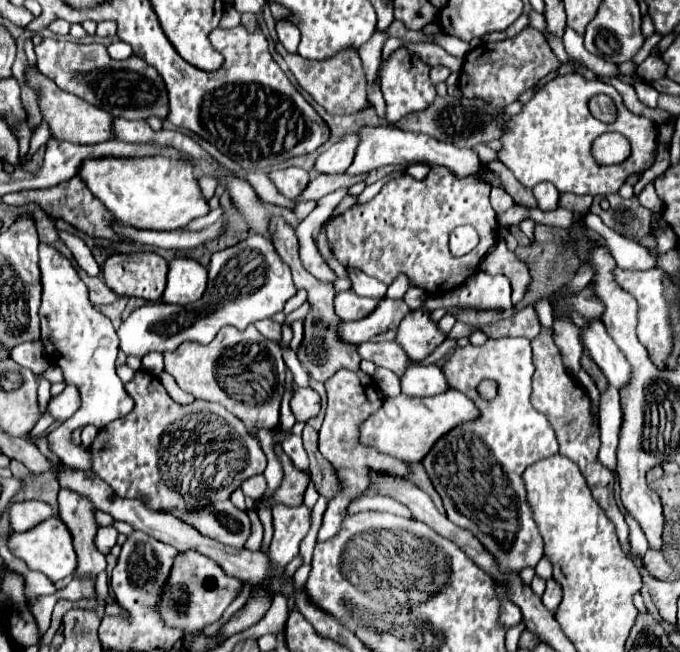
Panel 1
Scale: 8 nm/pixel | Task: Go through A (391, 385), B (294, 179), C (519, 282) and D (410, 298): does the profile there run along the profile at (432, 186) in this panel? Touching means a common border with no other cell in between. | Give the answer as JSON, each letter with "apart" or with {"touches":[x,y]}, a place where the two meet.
{"A":"apart","B":"apart","C":{"touches":[486,253]},"D":{"touches":[422,289]}}

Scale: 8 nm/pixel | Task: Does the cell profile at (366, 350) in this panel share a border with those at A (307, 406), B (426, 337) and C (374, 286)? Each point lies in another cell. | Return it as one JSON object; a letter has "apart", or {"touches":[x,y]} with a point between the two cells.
{"A":"apart","B":{"touches":[402,349]},"C":"apart"}

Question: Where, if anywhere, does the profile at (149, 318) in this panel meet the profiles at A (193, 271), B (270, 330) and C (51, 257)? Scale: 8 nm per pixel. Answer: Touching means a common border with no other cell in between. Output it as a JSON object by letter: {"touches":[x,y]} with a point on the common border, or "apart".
{"A":{"touches":[194,301]},"B":{"touches":[262,319]},"C":{"touches":[117,339]}}

